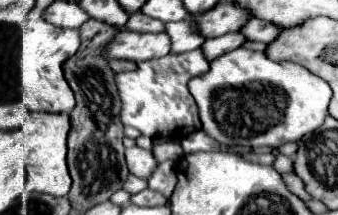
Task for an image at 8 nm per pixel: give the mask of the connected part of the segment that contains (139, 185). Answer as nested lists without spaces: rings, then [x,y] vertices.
[[[129,175],[129,179],[125,181],[125,185],[123,185],[123,189],[125,191],[129,191],[131,195],[133,193],[139,193],[139,191],[143,191],[147,187],[147,181],[145,179],[141,179],[141,177],[135,177],[135,175]]]

